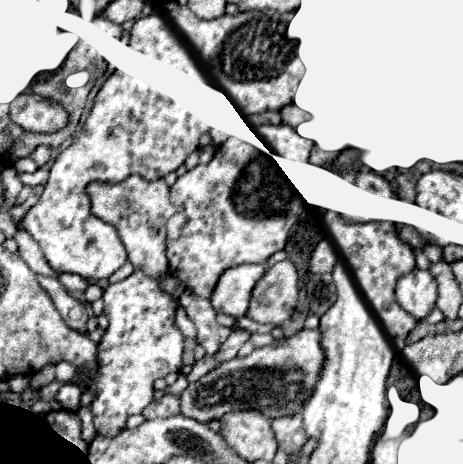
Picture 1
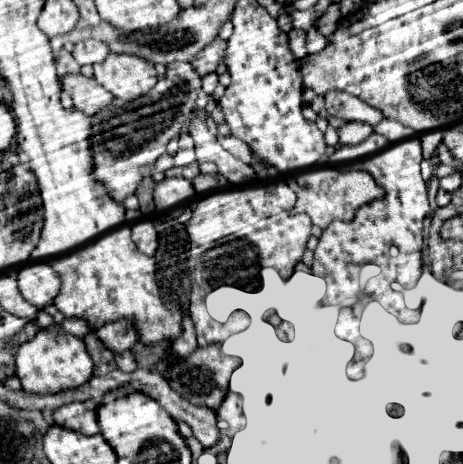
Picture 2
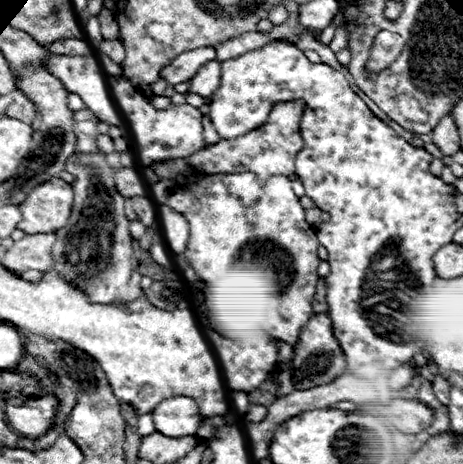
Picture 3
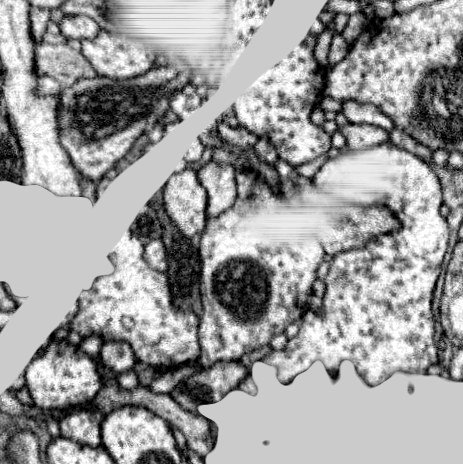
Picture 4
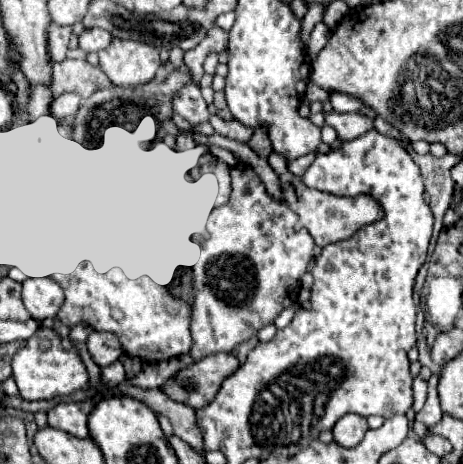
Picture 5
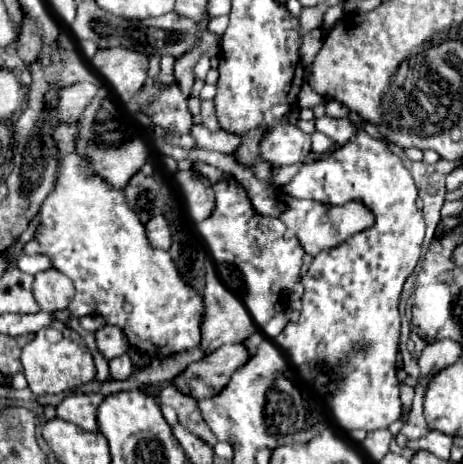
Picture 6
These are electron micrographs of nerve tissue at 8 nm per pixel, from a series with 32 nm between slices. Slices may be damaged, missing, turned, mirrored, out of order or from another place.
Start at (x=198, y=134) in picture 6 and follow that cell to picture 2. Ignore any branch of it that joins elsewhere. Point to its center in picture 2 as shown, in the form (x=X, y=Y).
(x=241, y=151)

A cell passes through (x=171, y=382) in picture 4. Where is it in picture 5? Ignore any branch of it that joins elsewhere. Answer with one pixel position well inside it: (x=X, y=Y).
(x=154, y=375)

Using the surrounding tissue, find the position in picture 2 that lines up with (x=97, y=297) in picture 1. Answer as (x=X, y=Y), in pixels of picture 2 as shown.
(x=327, y=132)

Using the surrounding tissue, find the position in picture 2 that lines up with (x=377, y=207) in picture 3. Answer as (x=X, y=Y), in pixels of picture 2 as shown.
(x=352, y=320)

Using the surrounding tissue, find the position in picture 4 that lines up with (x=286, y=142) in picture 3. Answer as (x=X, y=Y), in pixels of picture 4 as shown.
(x=353, y=233)

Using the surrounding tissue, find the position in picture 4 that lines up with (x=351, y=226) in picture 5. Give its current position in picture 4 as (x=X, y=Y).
(x=363, y=235)

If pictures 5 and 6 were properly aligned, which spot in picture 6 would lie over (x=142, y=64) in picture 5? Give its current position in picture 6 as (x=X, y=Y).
(x=130, y=74)

